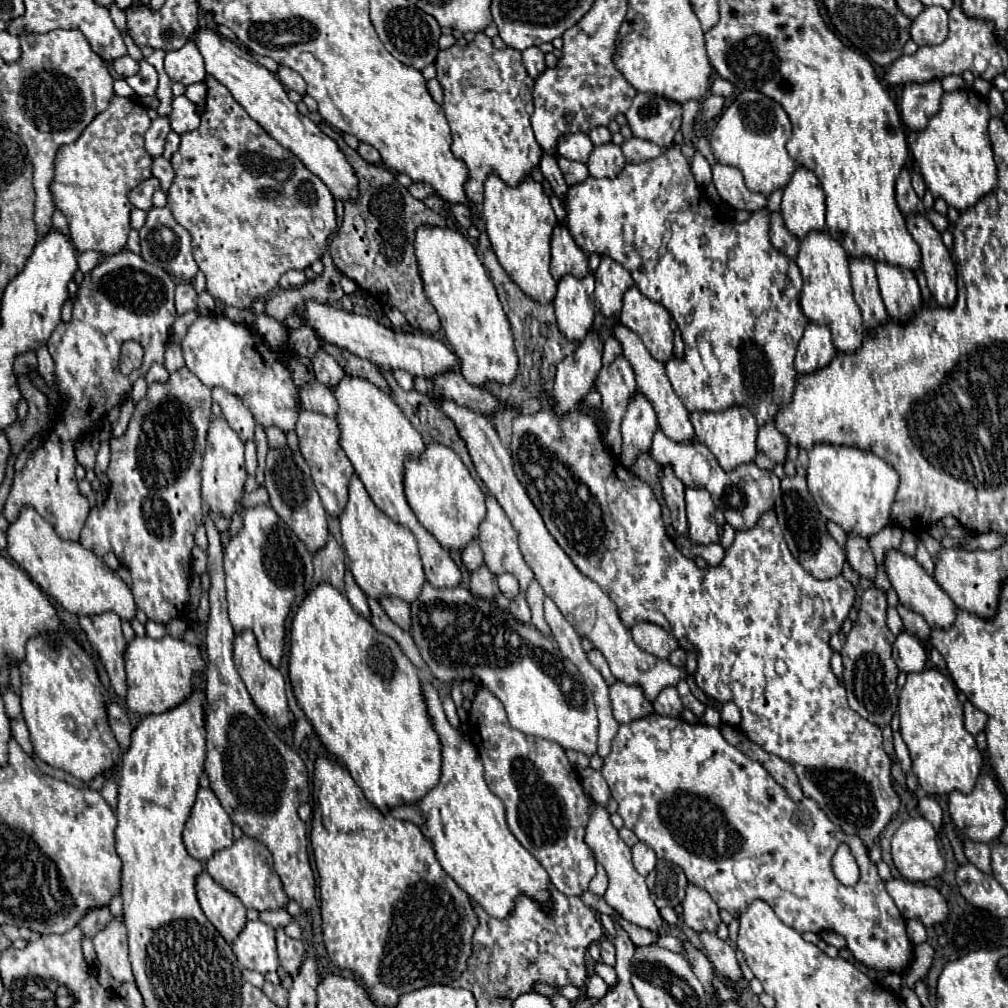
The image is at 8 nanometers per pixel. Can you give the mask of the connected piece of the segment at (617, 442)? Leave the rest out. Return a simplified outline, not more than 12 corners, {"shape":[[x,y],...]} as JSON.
{"shape":[[623,356],[603,366],[601,392],[606,448],[620,457],[621,422],[635,374]]}

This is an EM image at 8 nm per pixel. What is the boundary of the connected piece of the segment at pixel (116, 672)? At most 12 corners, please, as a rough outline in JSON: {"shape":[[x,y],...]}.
{"shape":[[115,612],[79,616],[87,642],[125,700],[125,638]]}

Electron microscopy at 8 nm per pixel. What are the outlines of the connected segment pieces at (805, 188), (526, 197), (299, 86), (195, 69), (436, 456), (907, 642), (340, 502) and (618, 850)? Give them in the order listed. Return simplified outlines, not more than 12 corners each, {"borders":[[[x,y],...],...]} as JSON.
{"borders":[[[797,168],[781,216],[795,238],[825,228],[825,194]],[[527,176],[485,182],[485,232],[507,276],[549,304],[555,212]],[[281,66],[277,76],[285,88],[305,96],[305,80]],[[193,38],[165,54],[165,72],[185,86],[203,82],[203,56]],[[437,442],[405,462],[405,496],[447,550],[465,548],[485,494]],[[909,632],[893,644],[893,660],[903,672],[927,664],[923,644]],[[303,410],[295,432],[325,510],[339,516],[353,464],[337,418]],[[591,800],[585,844],[605,866],[605,900],[627,922],[663,924],[631,848]]]}

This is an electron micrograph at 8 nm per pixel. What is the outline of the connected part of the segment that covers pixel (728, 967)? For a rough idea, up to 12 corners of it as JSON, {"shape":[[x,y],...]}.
{"shape":[[715,934],[699,938],[717,974],[731,984],[741,982],[743,972],[735,950]]}

